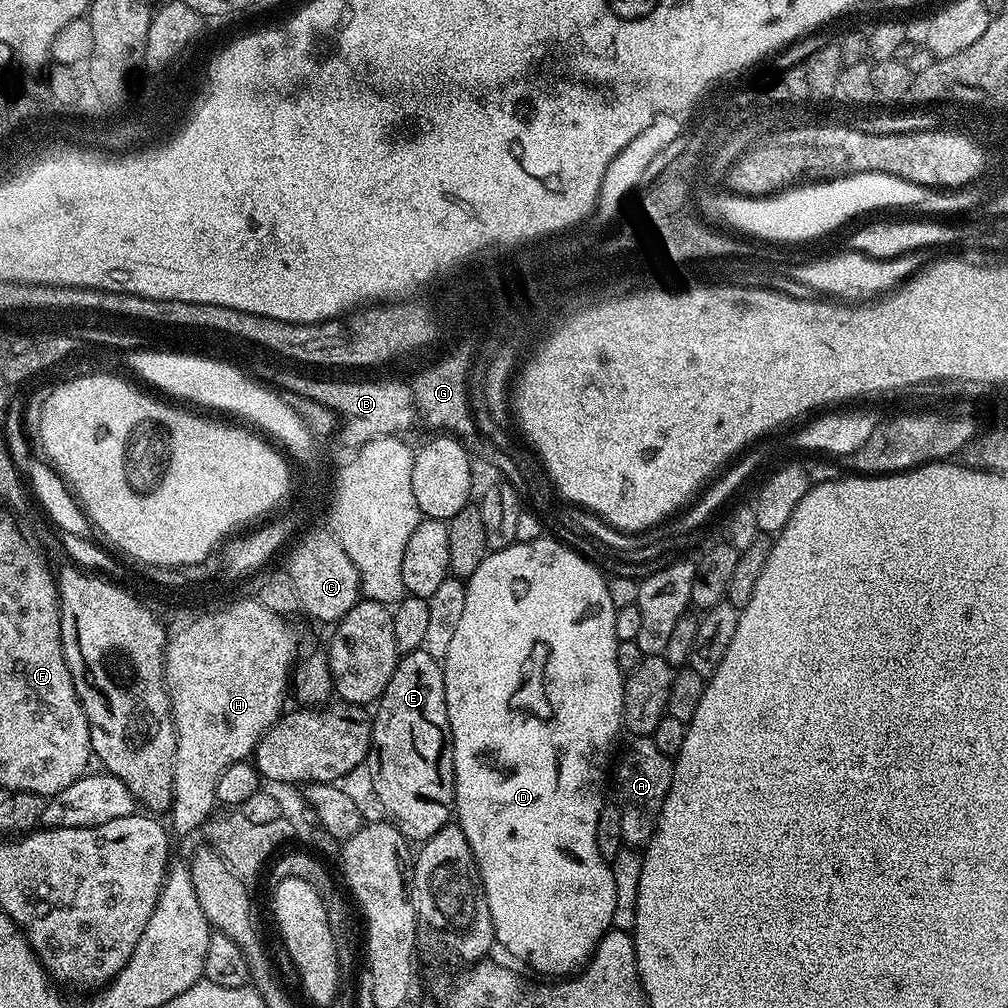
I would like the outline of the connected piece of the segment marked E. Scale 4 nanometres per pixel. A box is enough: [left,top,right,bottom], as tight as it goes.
[366,649,455,842]

